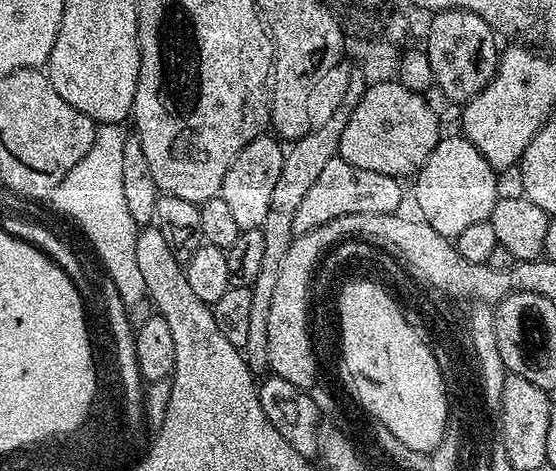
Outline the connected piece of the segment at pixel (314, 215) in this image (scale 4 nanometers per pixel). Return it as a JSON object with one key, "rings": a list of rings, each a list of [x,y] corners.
{"rings":[[[340,156],[328,159],[324,171],[320,171],[315,185],[308,190],[308,195],[304,195],[304,200],[301,201],[295,217],[292,218],[292,231],[295,235],[307,233],[344,215],[397,213],[403,208],[402,185],[403,182],[397,177],[353,166]]]}

